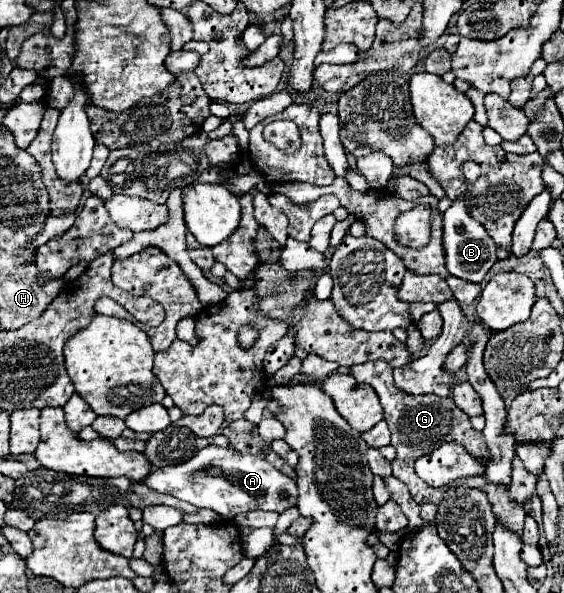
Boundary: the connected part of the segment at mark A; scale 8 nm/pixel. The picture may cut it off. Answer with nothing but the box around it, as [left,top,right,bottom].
[143,444,297,520]

